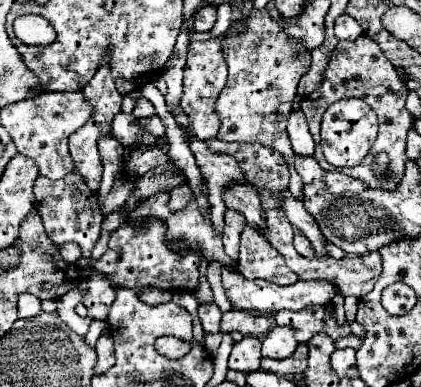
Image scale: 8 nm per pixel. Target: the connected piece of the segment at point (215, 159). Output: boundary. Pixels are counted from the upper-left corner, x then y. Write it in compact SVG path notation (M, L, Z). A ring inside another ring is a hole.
M175 106L171 110L171 114L175 116L177 124L183 126L189 134L189 148L197 160L197 166L203 172L203 178L209 184L209 204L211 204L211 220L215 224L217 230L223 228L223 214L225 214L225 204L223 204L223 192L225 188L233 182L233 180L243 180L243 172L237 164L237 160L233 156L227 154L219 154L215 150L211 150L205 142L201 142L199 138L195 138L193 130L189 128L189 118L187 114L181 110L181 106Z

